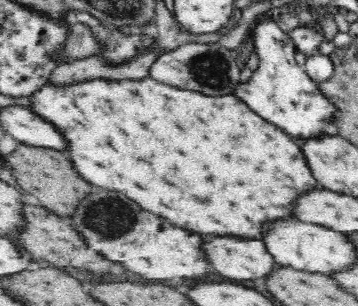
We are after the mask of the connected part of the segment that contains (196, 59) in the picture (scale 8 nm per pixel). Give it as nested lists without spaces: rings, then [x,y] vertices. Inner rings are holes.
[[[188,43],[181,45],[176,50],[164,53],[150,69],[152,79],[162,81],[172,87],[198,91],[204,95],[228,95],[240,85],[240,69],[236,58],[232,57],[232,51],[214,43]]]

